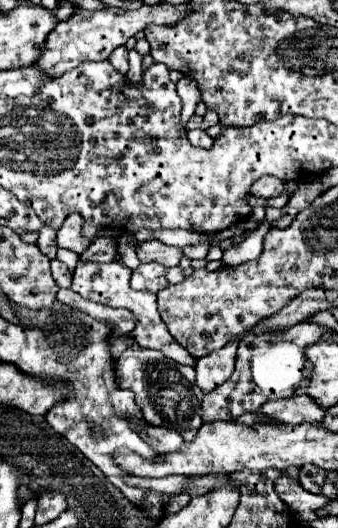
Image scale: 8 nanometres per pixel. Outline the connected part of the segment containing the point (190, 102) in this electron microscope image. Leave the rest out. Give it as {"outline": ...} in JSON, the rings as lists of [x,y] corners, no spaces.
{"outline":[[[185,76],[177,82],[177,94],[179,94],[181,102],[183,102],[183,110],[181,110],[181,130],[185,130],[189,118],[195,114],[195,106],[199,102],[201,94],[199,94],[199,88],[197,88],[195,80],[185,78]]]}

